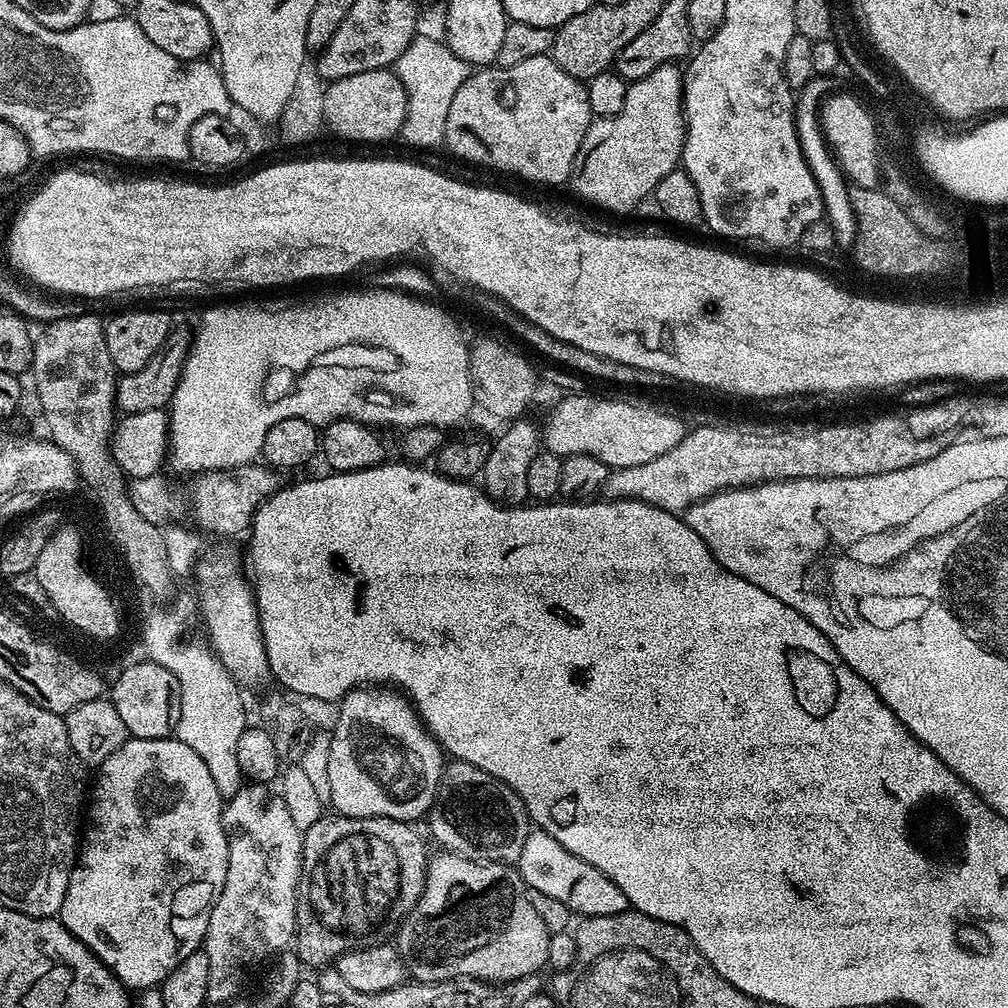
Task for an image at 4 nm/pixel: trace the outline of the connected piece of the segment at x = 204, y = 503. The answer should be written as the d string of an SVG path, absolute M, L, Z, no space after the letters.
M256 462L236 469L201 473L192 488L194 516L201 525L198 526L203 531L230 536L245 533L251 527L257 509L280 487L277 476L271 467Z

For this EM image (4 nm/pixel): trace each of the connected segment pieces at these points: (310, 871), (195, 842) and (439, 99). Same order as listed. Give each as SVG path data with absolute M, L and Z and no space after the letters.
M324 814L320 820L302 832L304 841L304 867L300 878L298 895L302 898L300 904L300 922L302 926L295 929L294 951L305 965L308 964L313 970L319 970L331 965L344 952L350 952L353 948L363 948L379 941L384 932L384 919L389 916L393 922L399 922L407 916L410 909L416 907L418 898L424 889L424 875L428 872L430 852L424 849L424 840L415 832L411 823L385 816L342 816L339 814Z
M129 738L121 748L114 750L114 754L110 754L110 758L106 758L98 765L97 772L100 773L96 776L96 789L93 792L91 789L90 792L90 807L86 812L86 827L82 832L76 867L70 874L66 898L60 907L58 919L66 930L70 930L70 934L74 934L74 938L83 942L119 978L125 988L152 990L163 984L164 979L174 970L174 966L178 966L178 962L194 954L205 943L207 924L211 916L209 909L217 900L226 882L228 865L228 839L224 833L222 797L218 794L218 786L214 786L214 778L210 778L210 770L206 770L206 762L202 762L202 758L198 758L198 754L194 754L190 746L175 738L167 740Z
M417 35L402 50L397 58L394 71L406 90L406 118L400 128L399 139L405 140L412 148L436 148L444 144L446 134L446 114L450 114L450 102L454 102L454 94L458 94L458 86L470 75L470 66L465 60L459 60L448 48L447 43L435 40L432 36Z

